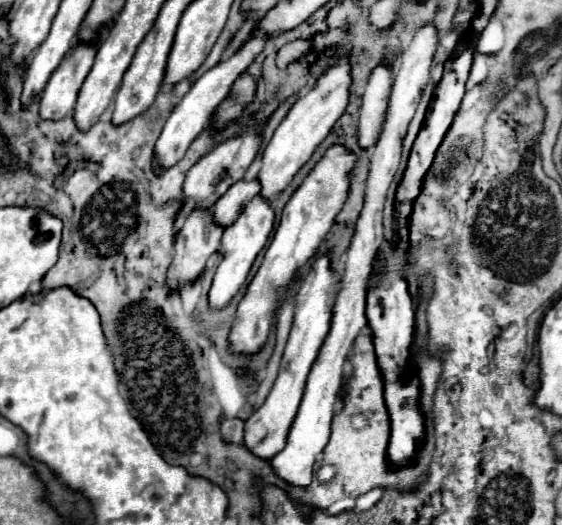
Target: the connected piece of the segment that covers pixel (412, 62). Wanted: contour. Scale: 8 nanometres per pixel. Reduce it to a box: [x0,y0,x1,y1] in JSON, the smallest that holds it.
[270,25,438,487]

